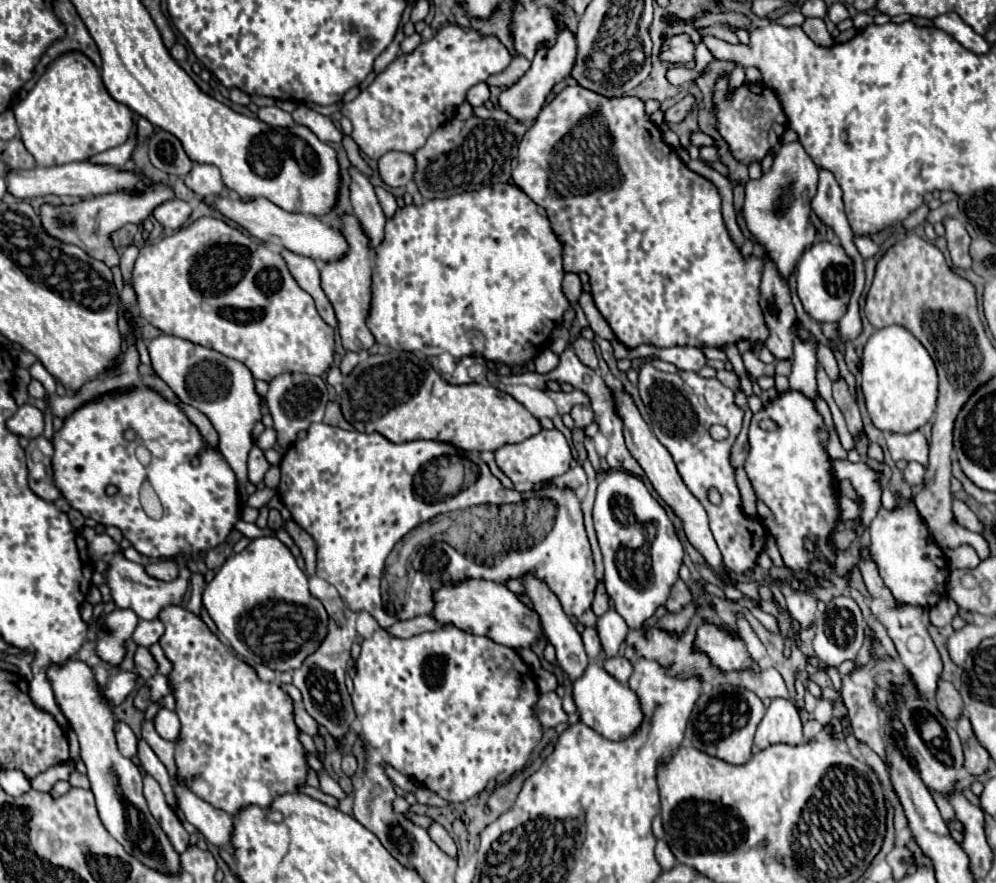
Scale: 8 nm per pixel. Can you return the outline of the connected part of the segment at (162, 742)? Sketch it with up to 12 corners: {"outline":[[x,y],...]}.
{"outline":[[152,721],[142,725],[142,737],[176,783],[175,741],[162,739]]}

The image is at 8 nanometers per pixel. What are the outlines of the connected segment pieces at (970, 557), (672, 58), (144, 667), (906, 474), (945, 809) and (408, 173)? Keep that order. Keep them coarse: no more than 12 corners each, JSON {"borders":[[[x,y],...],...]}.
{"borders":[[[970,545],[944,549],[950,567],[974,569],[980,557]],[[688,33],[662,35],[660,61],[694,61]],[[146,647],[134,653],[134,665],[140,677],[156,673],[156,661]],[[916,461],[902,471],[910,487],[924,481],[924,467]],[[932,793],[942,817],[954,821],[954,809],[940,793]],[[388,151],[378,159],[378,173],[390,187],[414,179],[412,153]]]}

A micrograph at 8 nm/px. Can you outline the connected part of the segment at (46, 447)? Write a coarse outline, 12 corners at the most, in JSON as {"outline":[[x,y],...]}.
{"outline":[[46,437],[26,447],[30,489],[56,501],[62,493],[54,485],[54,447]]}

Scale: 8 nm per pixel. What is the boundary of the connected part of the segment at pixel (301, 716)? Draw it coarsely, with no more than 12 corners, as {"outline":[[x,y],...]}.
{"outline":[[296,707],[296,725],[310,737],[318,735],[318,723]]}

